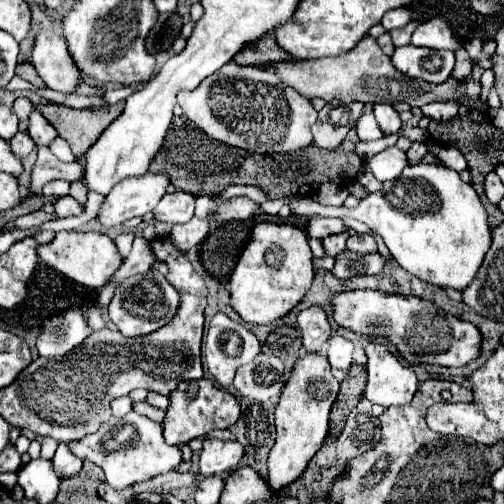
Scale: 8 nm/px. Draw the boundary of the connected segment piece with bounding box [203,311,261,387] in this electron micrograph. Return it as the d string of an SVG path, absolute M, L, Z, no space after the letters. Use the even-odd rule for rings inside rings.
M221 311L211 319L211 323L207 327L207 333L205 333L205 341L203 341L203 355L205 355L205 361L207 361L209 373L215 377L215 381L219 385L229 387L237 367L249 363L259 353L261 353L261 345L259 345L257 337L249 329L245 329L241 323L229 319ZM233 339L237 339L237 343L233 343ZM227 341L231 341L231 345L227 345Z

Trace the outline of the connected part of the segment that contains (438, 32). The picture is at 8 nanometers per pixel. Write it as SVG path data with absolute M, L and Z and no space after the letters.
M431 17L429 21L423 21L415 31L413 31L413 45L417 47L429 47L429 49L447 49L447 51L459 51L463 43L459 37L451 31L449 21L445 17Z

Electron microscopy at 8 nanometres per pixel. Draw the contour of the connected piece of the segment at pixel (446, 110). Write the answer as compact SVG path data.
M441 101L429 103L429 105L421 107L421 111L423 111L425 117L437 119L437 121L449 121L451 117L457 115L457 109L459 109L457 103L441 103Z

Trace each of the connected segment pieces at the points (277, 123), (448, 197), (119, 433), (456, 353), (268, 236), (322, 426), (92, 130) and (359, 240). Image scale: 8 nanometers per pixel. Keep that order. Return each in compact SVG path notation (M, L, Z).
M227 63L201 81L197 89L181 91L177 103L189 121L225 145L253 153L289 153L309 147L311 125L317 121L317 111L309 105L309 99L301 97L295 89L279 83L267 89L267 81L279 81L279 77L255 67Z
M417 165L383 183L379 193L369 193L351 215L373 229L387 245L395 261L411 275L463 291L475 277L489 245L491 233L487 213L473 185L463 183L459 173L449 167Z
M135 411L121 419L111 417L97 433L69 443L69 447L79 459L89 459L99 465L105 471L105 481L115 489L125 489L131 483L141 483L155 475L173 471L181 463L181 449L165 443L163 425L145 415L137 415Z
M343 291L337 293L331 301L333 319L355 331L369 337L385 335L391 343L397 345L401 357L407 363L435 363L443 367L465 367L481 353L481 331L443 309L435 303L419 297L387 295L383 291Z
M257 223L229 281L233 309L251 325L265 325L285 317L297 307L313 283L311 259L313 255L301 229L293 225Z
M305 353L293 365L291 377L287 379L279 403L275 407L277 439L269 451L269 487L279 491L293 483L307 467L311 457L321 449L329 429L329 411L339 393L339 381L331 373L331 365L323 353Z
M123 103L93 107L93 109L73 109L65 105L37 105L37 111L45 115L45 119L57 129L59 137L63 137L75 157L81 157L99 137L101 133L121 115Z
M359 233L359 235L351 235L347 239L347 249L353 253L375 253L377 243L371 233Z

